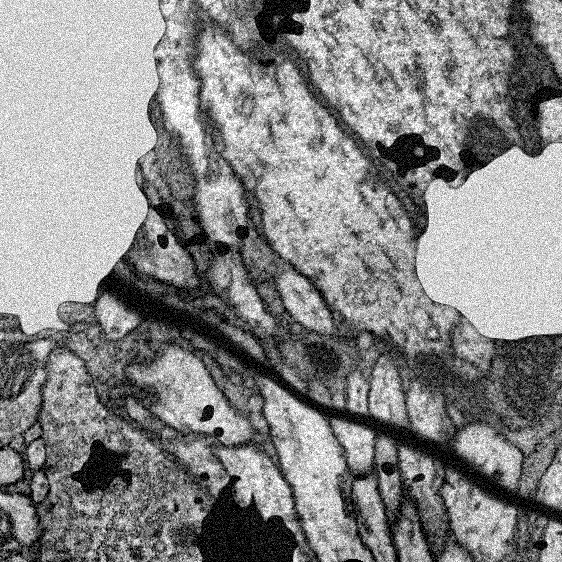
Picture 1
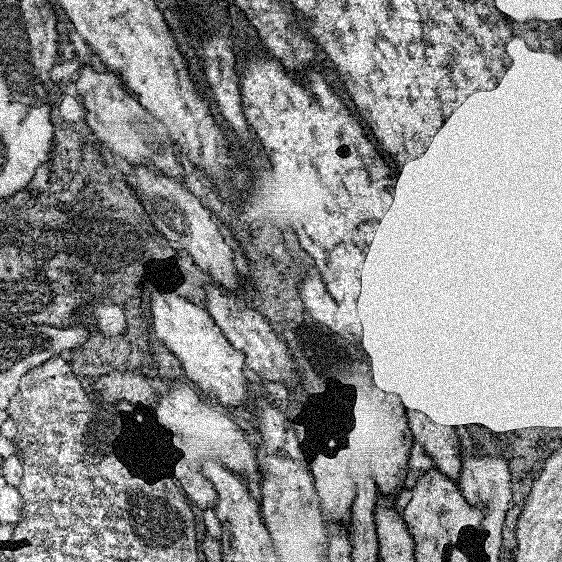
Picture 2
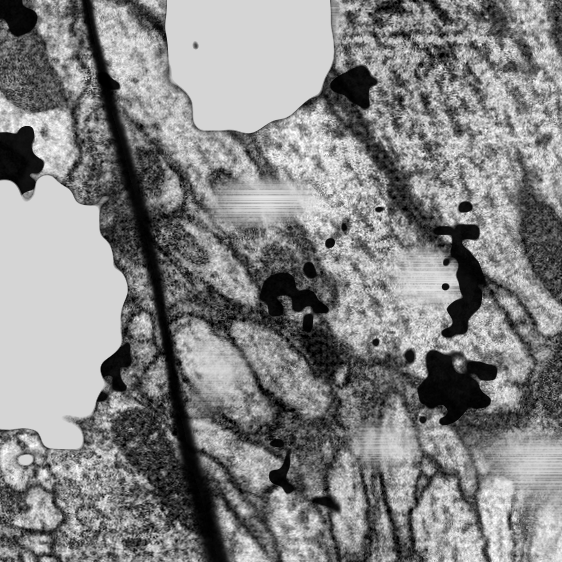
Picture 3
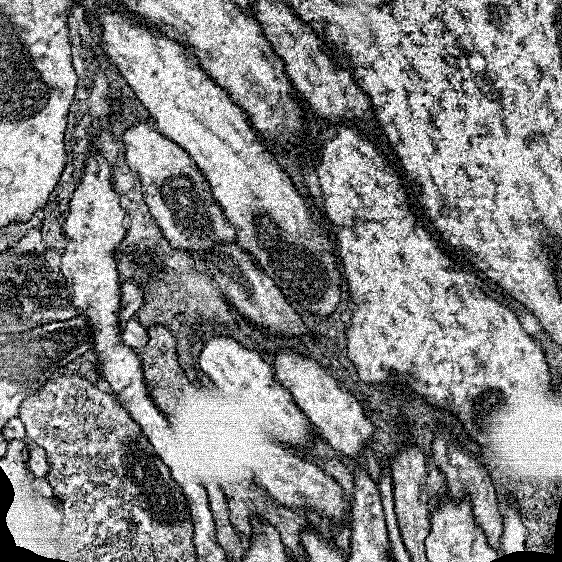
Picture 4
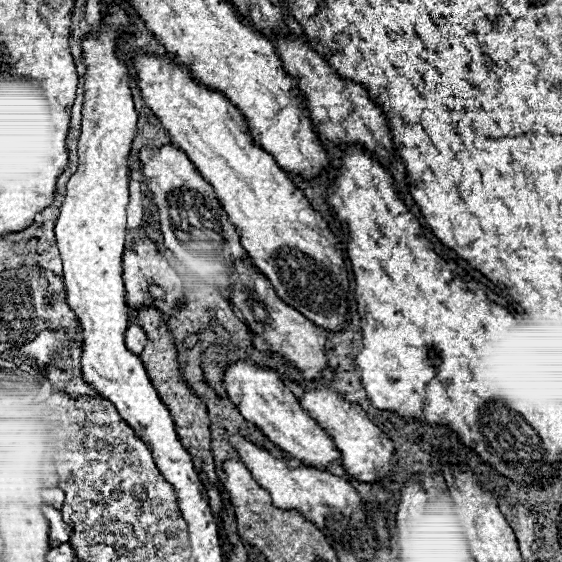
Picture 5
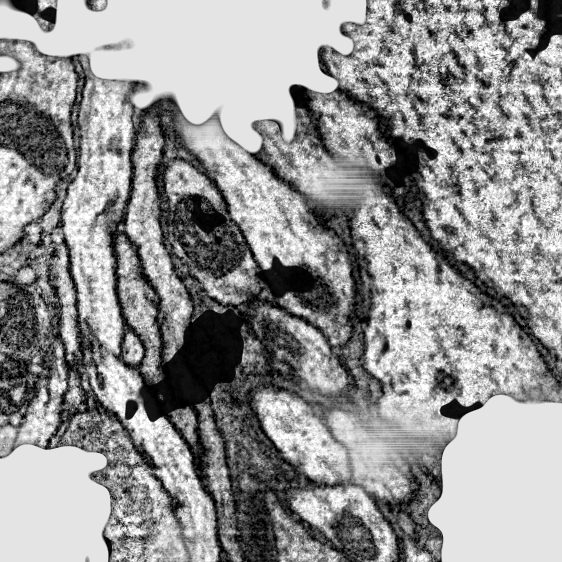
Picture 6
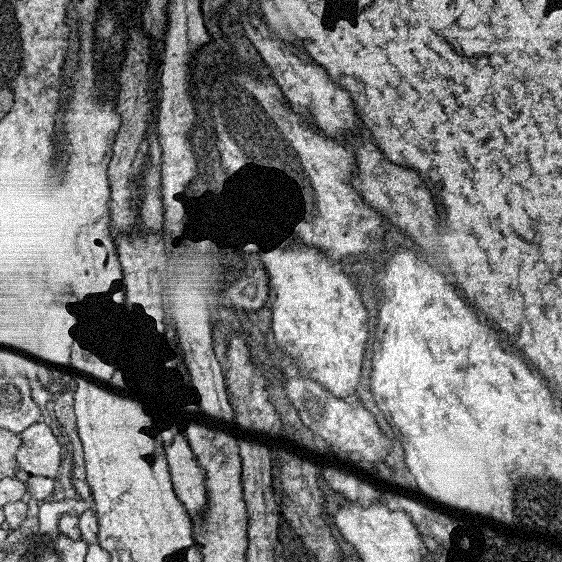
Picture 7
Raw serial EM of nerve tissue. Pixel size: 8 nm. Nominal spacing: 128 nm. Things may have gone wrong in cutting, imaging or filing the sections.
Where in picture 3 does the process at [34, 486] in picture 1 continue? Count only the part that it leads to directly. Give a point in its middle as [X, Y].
[44, 477]

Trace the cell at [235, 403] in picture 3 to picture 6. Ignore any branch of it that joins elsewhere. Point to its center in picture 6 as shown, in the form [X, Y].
[297, 434]

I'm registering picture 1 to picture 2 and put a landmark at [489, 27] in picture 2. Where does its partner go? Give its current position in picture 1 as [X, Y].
[466, 22]

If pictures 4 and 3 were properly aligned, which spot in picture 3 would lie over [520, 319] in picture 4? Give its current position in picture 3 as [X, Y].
[513, 321]

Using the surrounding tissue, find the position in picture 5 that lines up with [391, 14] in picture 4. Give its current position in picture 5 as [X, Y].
[391, 14]

